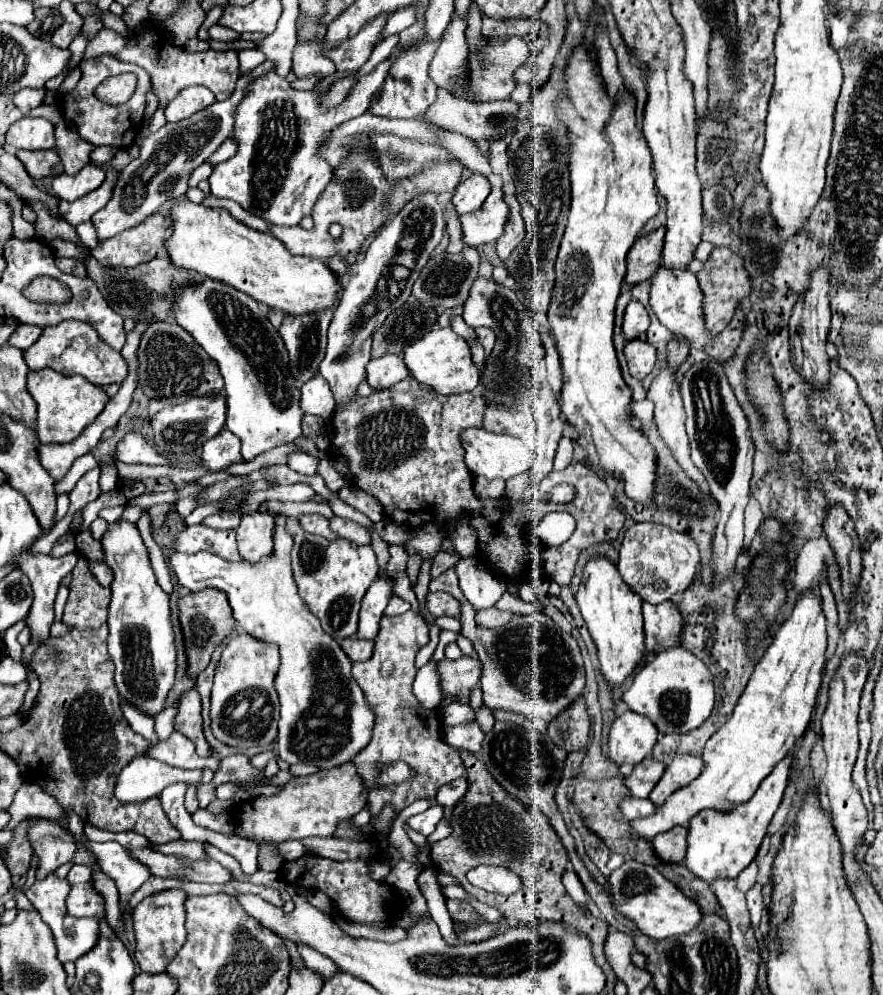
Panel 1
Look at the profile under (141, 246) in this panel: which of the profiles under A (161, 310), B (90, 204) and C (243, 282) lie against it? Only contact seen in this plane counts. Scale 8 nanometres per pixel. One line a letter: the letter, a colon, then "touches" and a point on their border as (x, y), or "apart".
A: touches (123, 266)
B: apart
C: touches (169, 234)

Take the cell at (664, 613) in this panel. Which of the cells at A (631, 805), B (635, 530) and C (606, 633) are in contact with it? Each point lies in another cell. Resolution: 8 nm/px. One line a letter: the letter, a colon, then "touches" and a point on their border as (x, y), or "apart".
A: apart
B: touches (658, 603)
C: touches (643, 628)

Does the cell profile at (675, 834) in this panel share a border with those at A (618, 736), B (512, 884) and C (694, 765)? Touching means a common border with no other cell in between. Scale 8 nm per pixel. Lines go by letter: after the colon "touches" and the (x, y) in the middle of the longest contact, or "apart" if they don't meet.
A: apart
B: apart
C: apart

